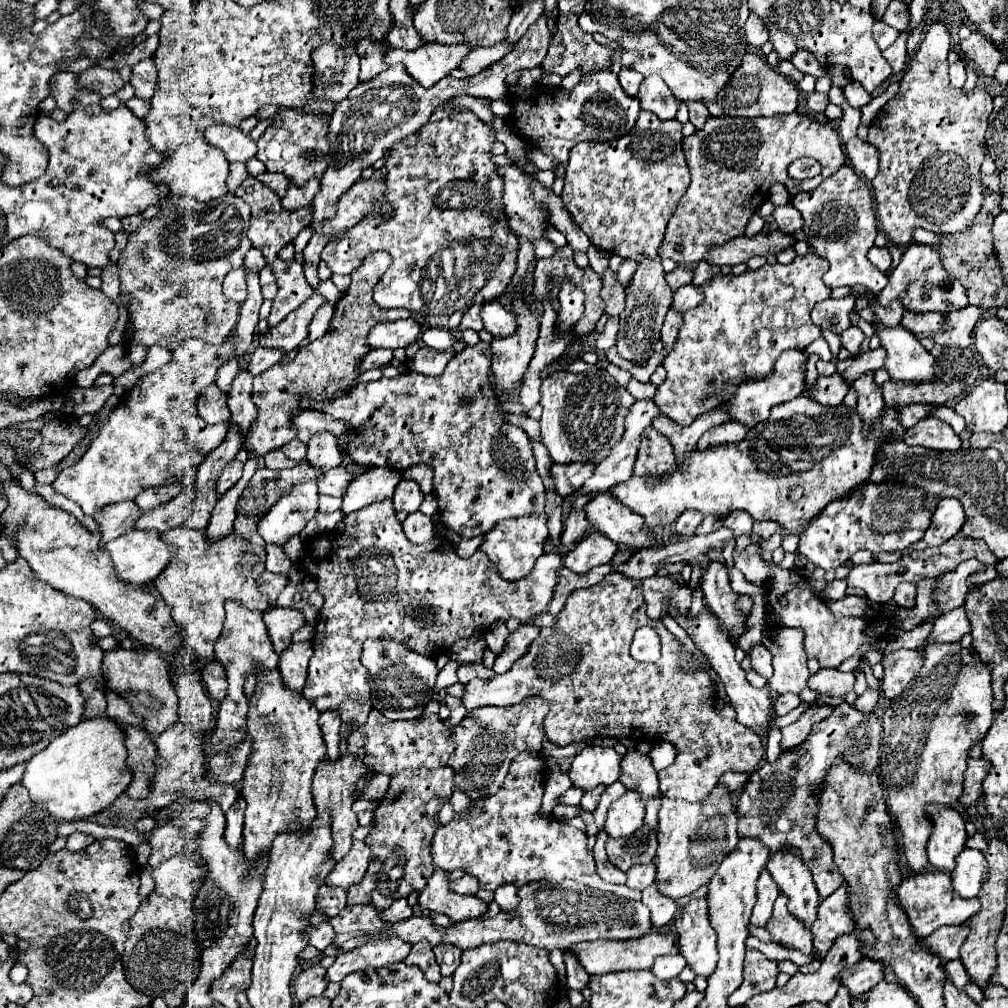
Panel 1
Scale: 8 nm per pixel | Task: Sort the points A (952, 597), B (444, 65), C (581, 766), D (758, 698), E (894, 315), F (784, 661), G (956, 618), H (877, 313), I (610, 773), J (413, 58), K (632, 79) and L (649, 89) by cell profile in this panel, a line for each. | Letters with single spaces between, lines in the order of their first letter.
A
B J
C I
D
E H
F
G
K
L

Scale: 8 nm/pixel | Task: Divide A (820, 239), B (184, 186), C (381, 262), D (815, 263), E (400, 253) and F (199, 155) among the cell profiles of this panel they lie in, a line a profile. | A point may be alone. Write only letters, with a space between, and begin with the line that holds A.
A
B F
C
D
E

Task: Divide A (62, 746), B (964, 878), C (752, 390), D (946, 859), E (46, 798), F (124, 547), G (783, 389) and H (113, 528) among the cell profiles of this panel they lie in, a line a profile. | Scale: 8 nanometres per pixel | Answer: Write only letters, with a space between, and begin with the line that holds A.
A E
B
C G
D
F
H

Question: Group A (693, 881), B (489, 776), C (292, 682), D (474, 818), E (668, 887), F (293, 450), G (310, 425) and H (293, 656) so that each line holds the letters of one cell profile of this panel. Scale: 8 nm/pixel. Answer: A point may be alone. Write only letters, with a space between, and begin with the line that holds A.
A E
B
C H
D
F
G

